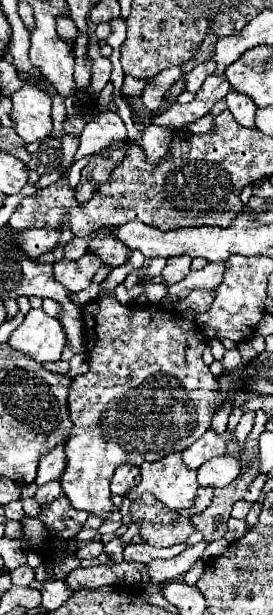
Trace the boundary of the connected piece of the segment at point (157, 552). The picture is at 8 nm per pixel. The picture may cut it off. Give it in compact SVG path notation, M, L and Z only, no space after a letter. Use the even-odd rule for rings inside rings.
M147 543L127 545L127 547L125 547L125 559L127 559L127 561L137 561L137 563L147 565L149 561L156 558L172 559L175 555L179 555L181 551L185 551L185 549L187 549L187 543L167 548L153 547Z

